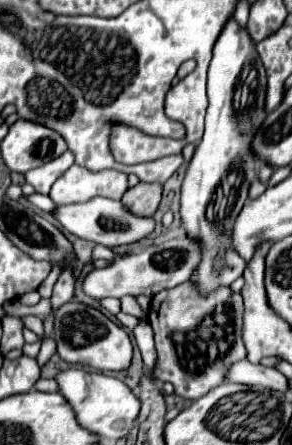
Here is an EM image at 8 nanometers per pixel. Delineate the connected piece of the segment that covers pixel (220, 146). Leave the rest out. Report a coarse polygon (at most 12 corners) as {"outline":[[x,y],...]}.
{"outline":[[229,18],[181,186],[203,296],[243,276],[233,224],[257,176],[265,68]]}

